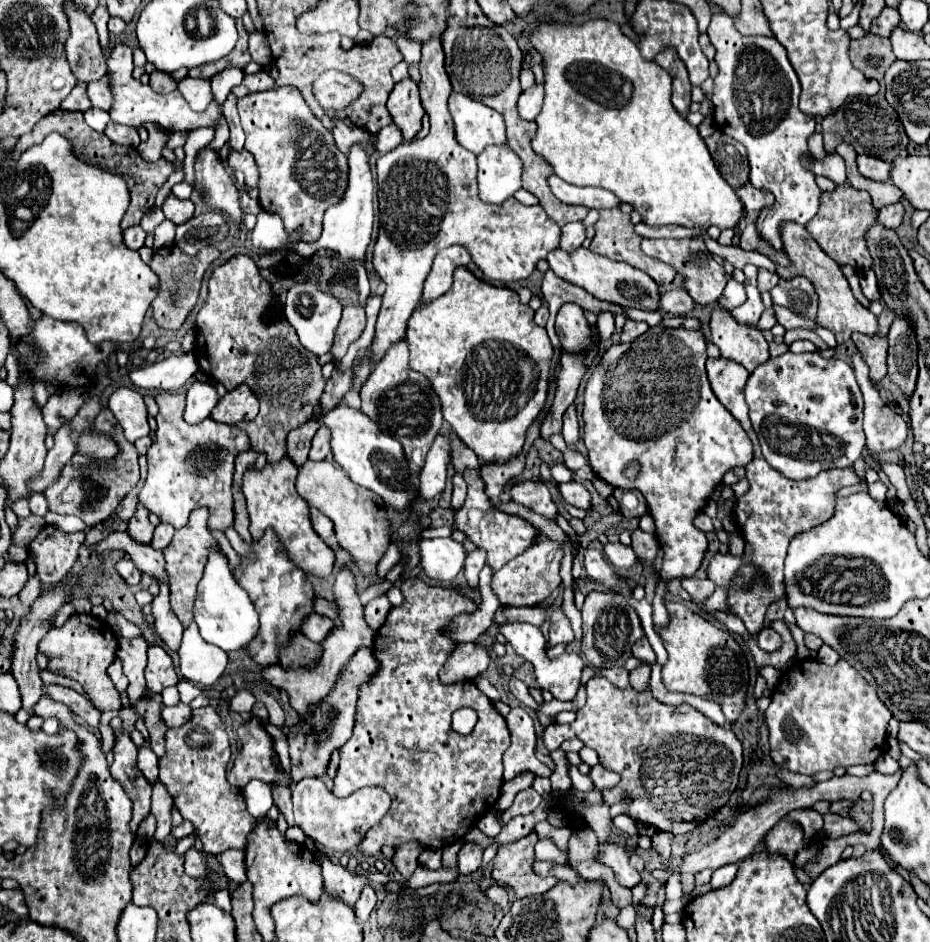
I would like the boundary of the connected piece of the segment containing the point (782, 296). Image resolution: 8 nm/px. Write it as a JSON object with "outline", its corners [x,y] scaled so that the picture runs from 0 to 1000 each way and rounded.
{"outline":[[[852,294],[852,296],[839,296],[837,303],[828,309],[832,324],[847,326],[852,332],[865,339],[875,339],[880,320],[877,309],[873,307],[873,300],[865,294]]]}

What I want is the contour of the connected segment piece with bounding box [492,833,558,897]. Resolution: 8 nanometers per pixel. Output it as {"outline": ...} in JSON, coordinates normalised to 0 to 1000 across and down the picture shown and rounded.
{"outline":[[[570,884],[559,893],[538,897],[533,906],[533,916],[529,923],[529,931],[542,939],[548,939],[555,952],[572,952],[594,944],[600,933],[596,931],[578,931],[572,925],[574,916],[574,895],[578,886]]]}

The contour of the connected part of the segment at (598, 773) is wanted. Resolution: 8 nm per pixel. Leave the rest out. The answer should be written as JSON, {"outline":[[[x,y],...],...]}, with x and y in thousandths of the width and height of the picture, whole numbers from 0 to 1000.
{"outline":[[[639,812],[639,814],[632,818],[632,825],[637,827],[637,831],[639,831],[639,835],[641,835],[641,838],[660,835],[660,833],[667,829],[667,823],[665,823],[665,821],[652,818],[652,816],[649,816],[649,814],[645,814],[645,812]]]}

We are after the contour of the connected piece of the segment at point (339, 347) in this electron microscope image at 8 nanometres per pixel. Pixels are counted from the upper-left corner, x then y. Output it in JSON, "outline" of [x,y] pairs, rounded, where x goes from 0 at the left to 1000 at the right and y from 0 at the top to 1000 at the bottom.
{"outline":[[[372,326],[368,330],[368,341],[361,349],[361,362],[355,370],[355,377],[357,377],[357,385],[363,385],[372,373],[374,373],[374,366],[381,364],[389,351],[394,347],[394,332],[391,332],[391,326]]]}

